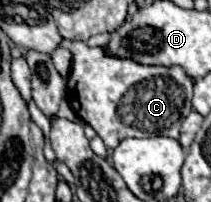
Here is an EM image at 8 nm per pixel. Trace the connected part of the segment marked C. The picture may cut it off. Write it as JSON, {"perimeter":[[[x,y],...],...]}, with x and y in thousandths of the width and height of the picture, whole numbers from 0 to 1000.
{"perimeter":[[[336,208],[327,238],[346,257],[318,396],[327,505],[507,733],[555,733],[573,693],[621,673],[848,683],[858,604],[905,554],[915,485],[915,406],[858,327],[678,327],[611,287],[545,287],[498,238],[431,238],[403,208]]]}

